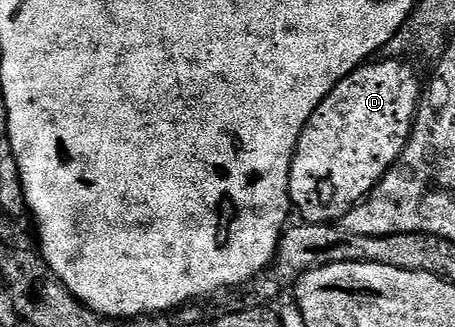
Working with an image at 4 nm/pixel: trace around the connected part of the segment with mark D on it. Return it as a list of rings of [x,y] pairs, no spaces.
[[[384,57],[381,63],[369,61],[336,84],[314,109],[310,121],[302,129],[290,169],[288,197],[293,208],[300,210],[299,218],[309,223],[332,223],[344,215],[376,187],[376,182],[396,163],[397,157],[412,136],[416,105],[422,94],[422,79],[410,64],[396,57]]]

